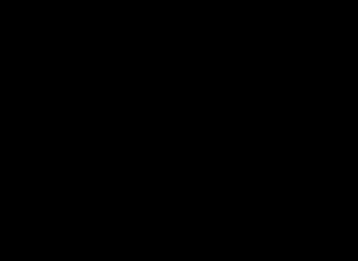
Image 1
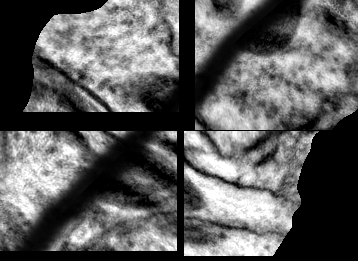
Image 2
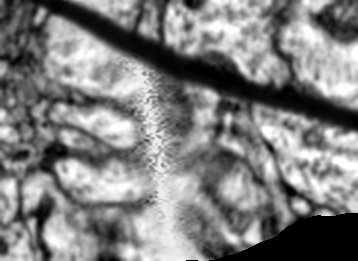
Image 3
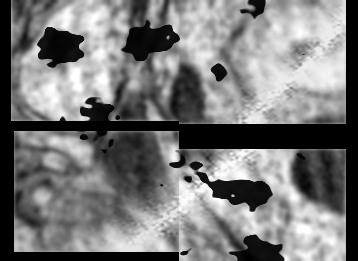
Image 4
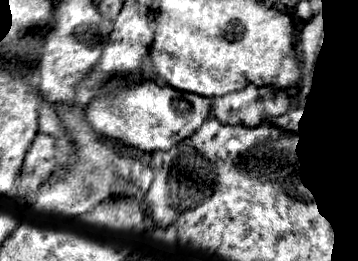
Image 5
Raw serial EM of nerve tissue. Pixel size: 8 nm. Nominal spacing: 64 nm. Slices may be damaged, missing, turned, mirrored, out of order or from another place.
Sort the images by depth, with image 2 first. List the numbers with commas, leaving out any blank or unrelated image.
2, 4, 3, 5

